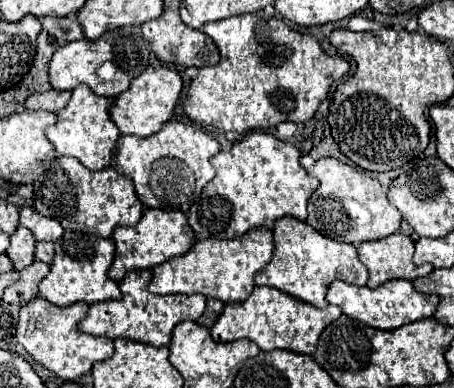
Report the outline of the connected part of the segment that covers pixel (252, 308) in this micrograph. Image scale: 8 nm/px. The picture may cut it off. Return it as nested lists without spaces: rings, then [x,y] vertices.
[[[256,286],[254,292],[244,302],[226,304],[218,322],[212,326],[210,332],[216,342],[232,342],[238,338],[248,338],[248,340],[254,340],[264,352],[282,348],[282,350],[292,350],[300,354],[314,354],[318,336],[330,322],[338,320],[340,314],[342,310],[332,304],[320,310],[312,304],[306,304],[304,300],[292,298],[286,292],[282,294],[276,288]]]

